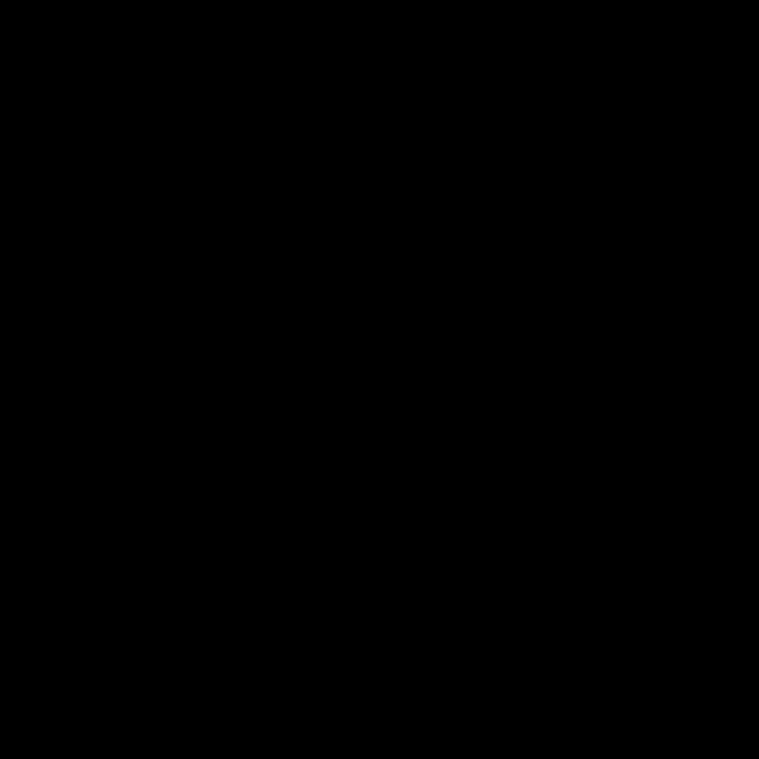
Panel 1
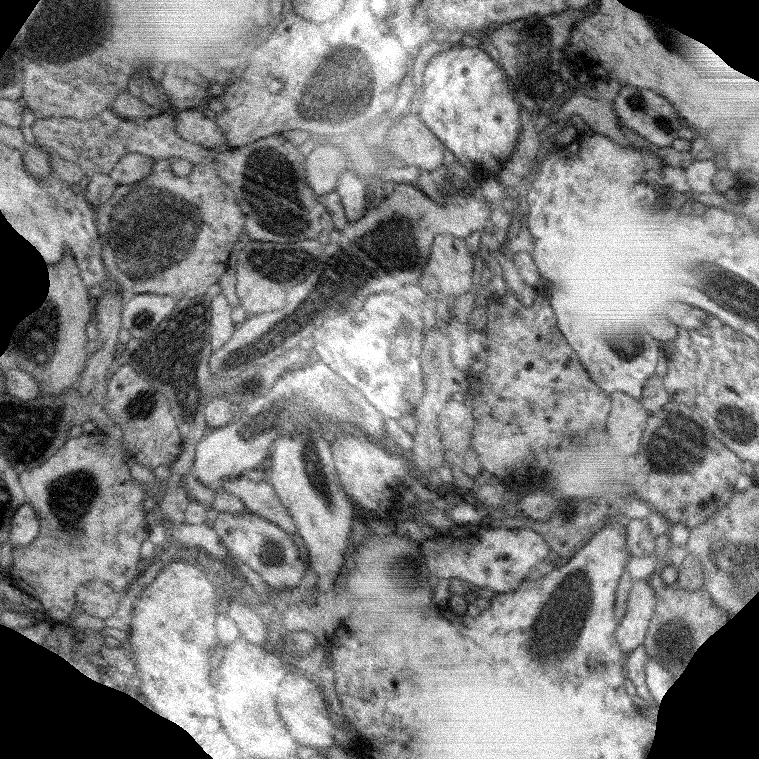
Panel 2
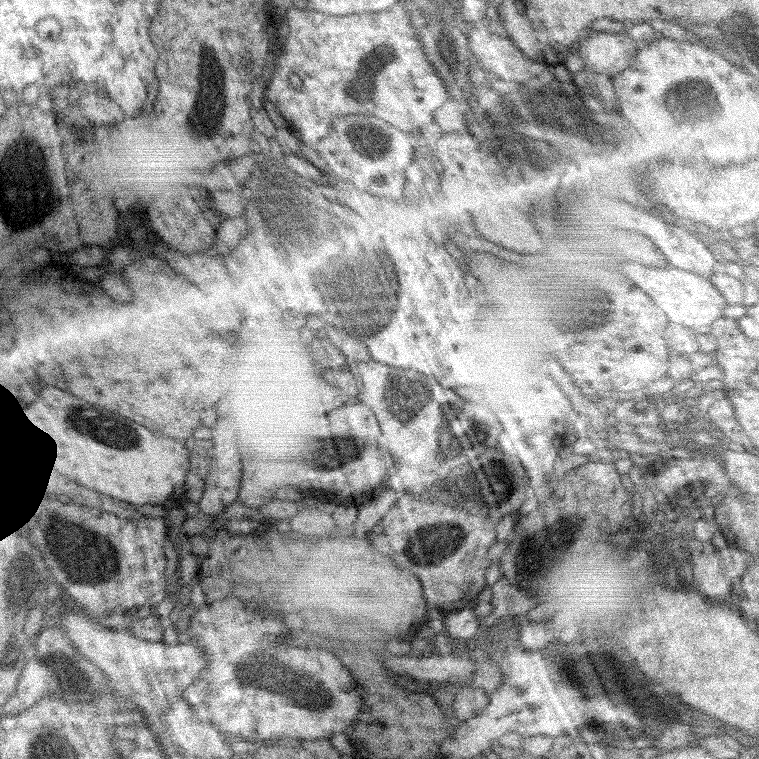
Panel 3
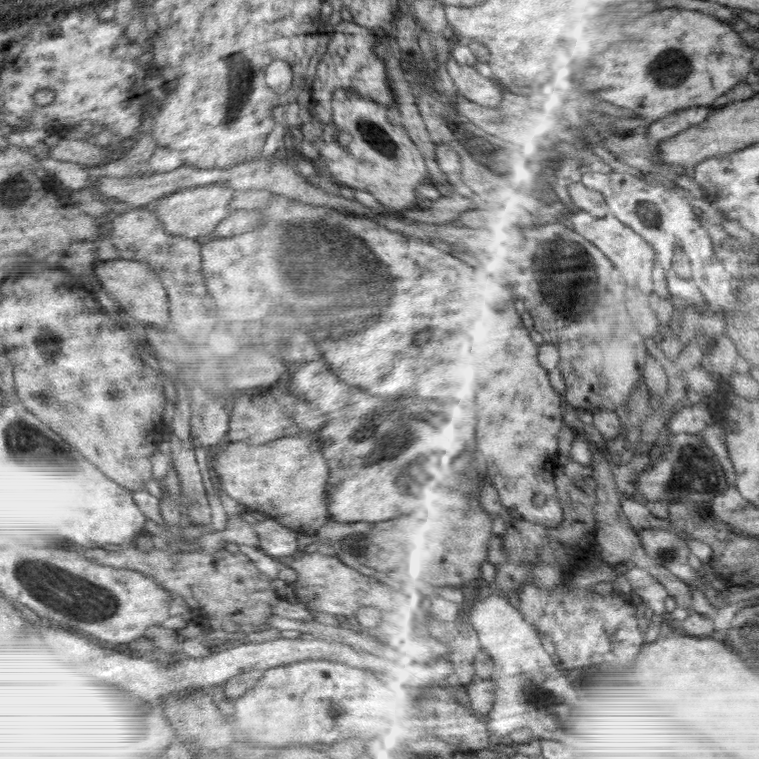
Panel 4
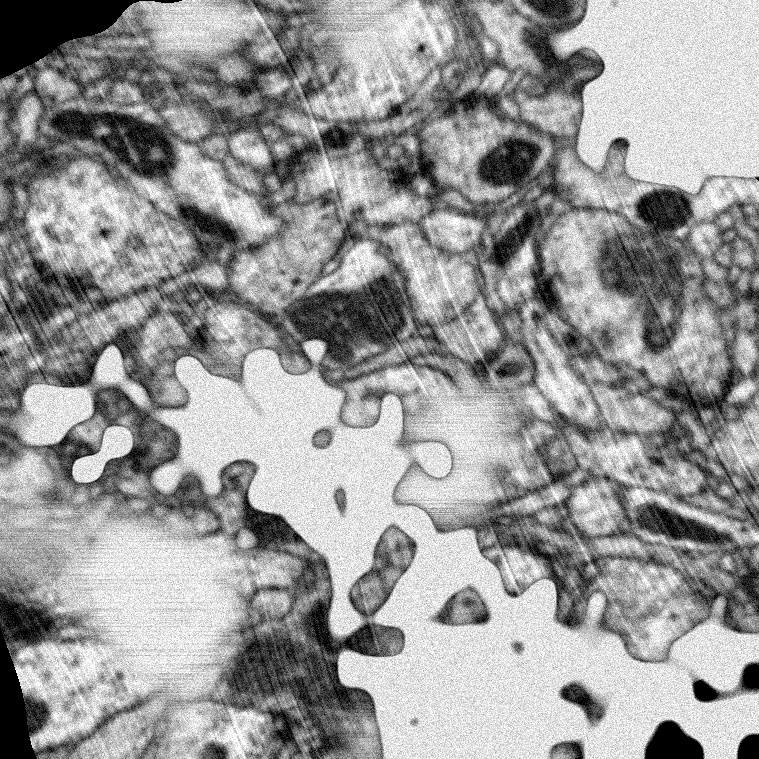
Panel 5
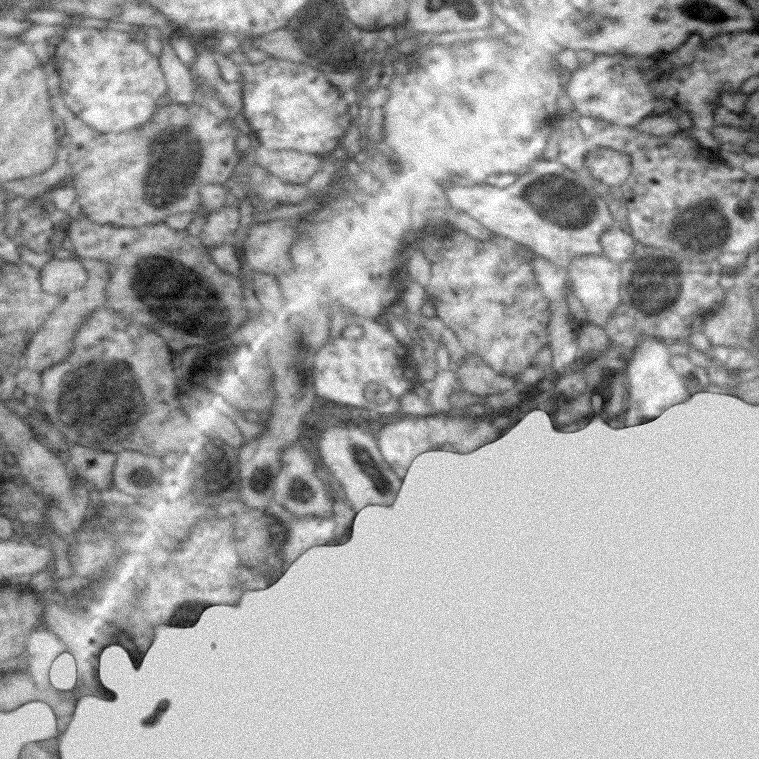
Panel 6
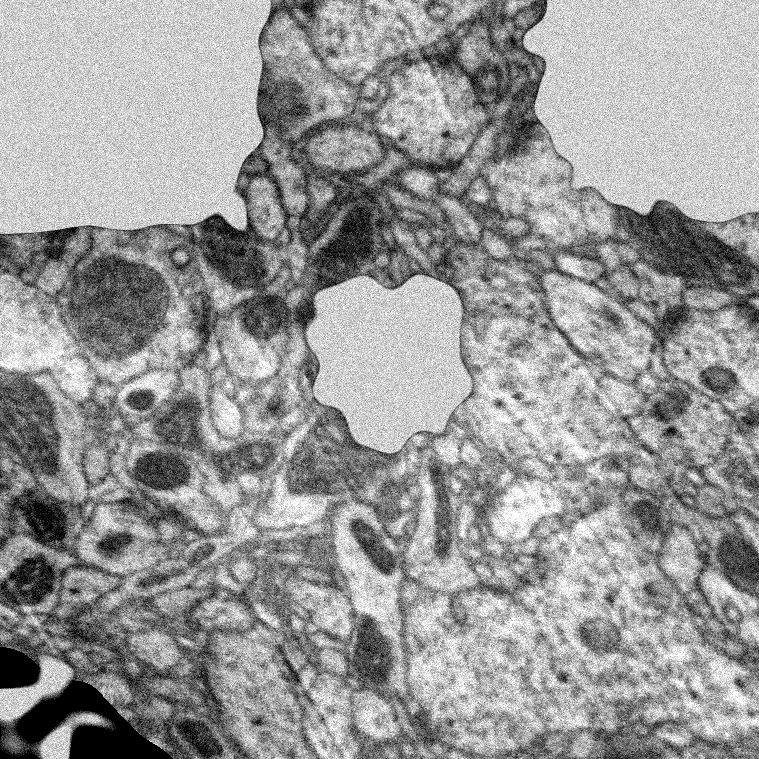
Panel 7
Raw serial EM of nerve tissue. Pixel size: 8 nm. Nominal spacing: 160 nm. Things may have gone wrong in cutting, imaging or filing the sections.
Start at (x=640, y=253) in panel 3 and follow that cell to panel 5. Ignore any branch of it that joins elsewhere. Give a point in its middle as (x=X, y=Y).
(x=276, y=603)

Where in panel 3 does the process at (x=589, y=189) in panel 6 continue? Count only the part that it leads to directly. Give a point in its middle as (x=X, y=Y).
(x=687, y=298)

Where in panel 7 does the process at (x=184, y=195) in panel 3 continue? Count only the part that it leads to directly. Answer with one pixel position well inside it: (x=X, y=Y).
(x=346, y=150)

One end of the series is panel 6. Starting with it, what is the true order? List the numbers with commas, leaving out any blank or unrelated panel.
6, 2, 7, 5, 4, 3

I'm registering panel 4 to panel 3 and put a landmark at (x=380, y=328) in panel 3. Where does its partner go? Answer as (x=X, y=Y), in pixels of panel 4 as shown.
(x=367, y=341)

